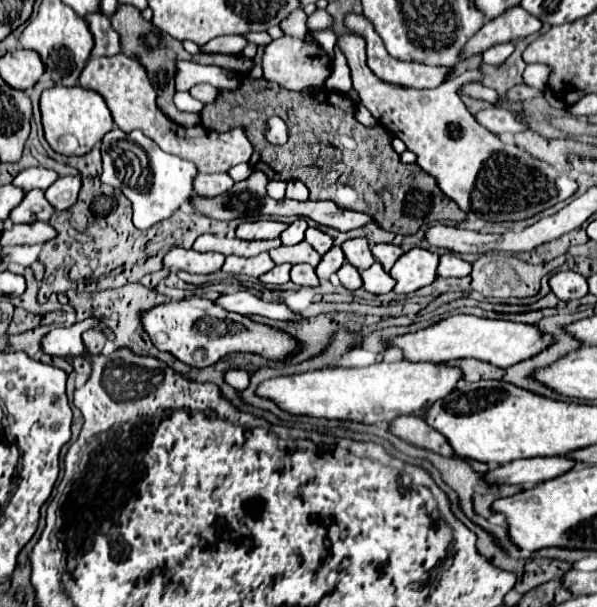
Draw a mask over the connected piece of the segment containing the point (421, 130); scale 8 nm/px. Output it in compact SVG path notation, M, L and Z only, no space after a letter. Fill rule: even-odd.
M345 34L337 36L336 43L347 56L353 88L359 92L361 104L379 124L407 144L407 150L417 156L417 164L437 180L445 196L455 200L461 210L479 210L481 218L489 222L525 220L577 192L579 184L571 176L555 170L515 144L501 142L493 132L477 124L457 96L457 88L463 84L461 76L431 90L385 84L377 80L367 66L366 42L362 37ZM481 168L483 178L479 176Z

